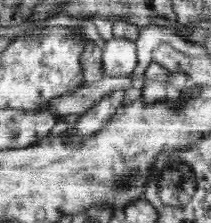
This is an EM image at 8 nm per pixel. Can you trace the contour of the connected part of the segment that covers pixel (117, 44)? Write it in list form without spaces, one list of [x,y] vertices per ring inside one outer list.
[[[116,35],[102,50],[100,70],[105,78],[119,78],[132,74],[137,63],[136,44]]]

